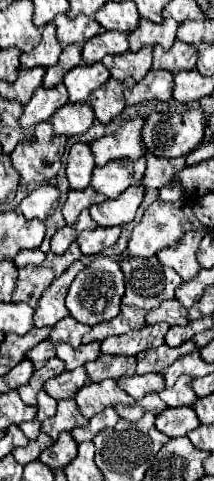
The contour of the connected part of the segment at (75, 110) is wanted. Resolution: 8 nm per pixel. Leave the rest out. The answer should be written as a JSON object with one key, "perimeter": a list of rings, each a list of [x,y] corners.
{"perimeter":[[[68,103],[64,107],[60,107],[54,115],[52,115],[52,125],[56,135],[82,135],[86,133],[92,123],[94,123],[94,111],[88,103]]]}

